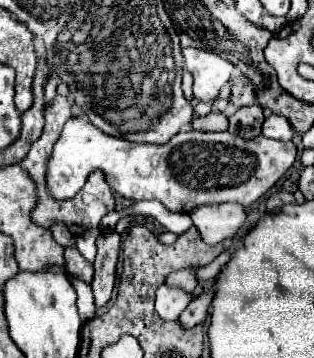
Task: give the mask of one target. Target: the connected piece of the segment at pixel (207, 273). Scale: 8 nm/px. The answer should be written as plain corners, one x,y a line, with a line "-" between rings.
222,252
222,254
220,254
218,258
214,258
208,266
198,268
198,272
196,272
198,280
212,280
212,278
216,278
218,272
220,272
220,268
222,268
228,260
230,260
230,252

